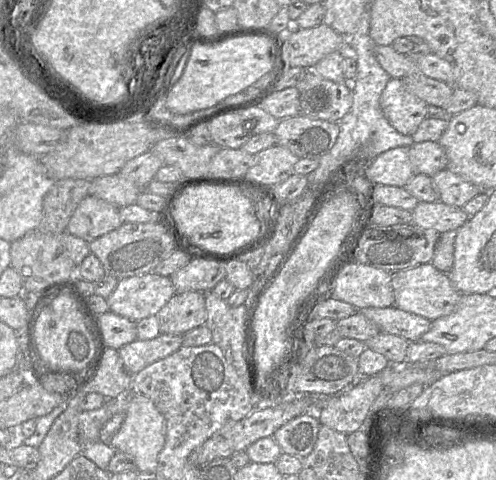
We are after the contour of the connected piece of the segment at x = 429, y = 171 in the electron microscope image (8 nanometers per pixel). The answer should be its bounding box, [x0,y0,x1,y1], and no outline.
[409,141,447,177]

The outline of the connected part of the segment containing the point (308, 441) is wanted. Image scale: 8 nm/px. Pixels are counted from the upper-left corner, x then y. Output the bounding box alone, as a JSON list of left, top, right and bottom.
[273,412,320,459]

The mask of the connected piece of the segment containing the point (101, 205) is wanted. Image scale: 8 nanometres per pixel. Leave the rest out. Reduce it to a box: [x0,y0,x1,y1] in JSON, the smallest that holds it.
[66,195,122,243]

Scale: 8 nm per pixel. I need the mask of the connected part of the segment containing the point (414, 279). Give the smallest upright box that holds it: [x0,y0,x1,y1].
[391,262,462,321]

